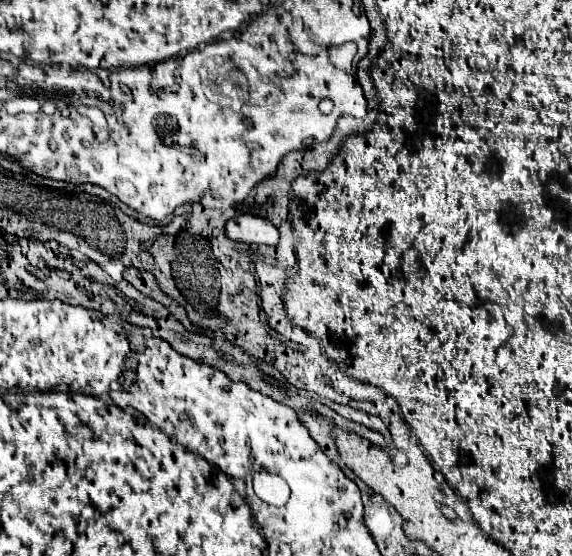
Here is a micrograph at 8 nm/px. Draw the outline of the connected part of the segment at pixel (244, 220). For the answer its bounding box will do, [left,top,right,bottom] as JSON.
[227,214,279,246]

